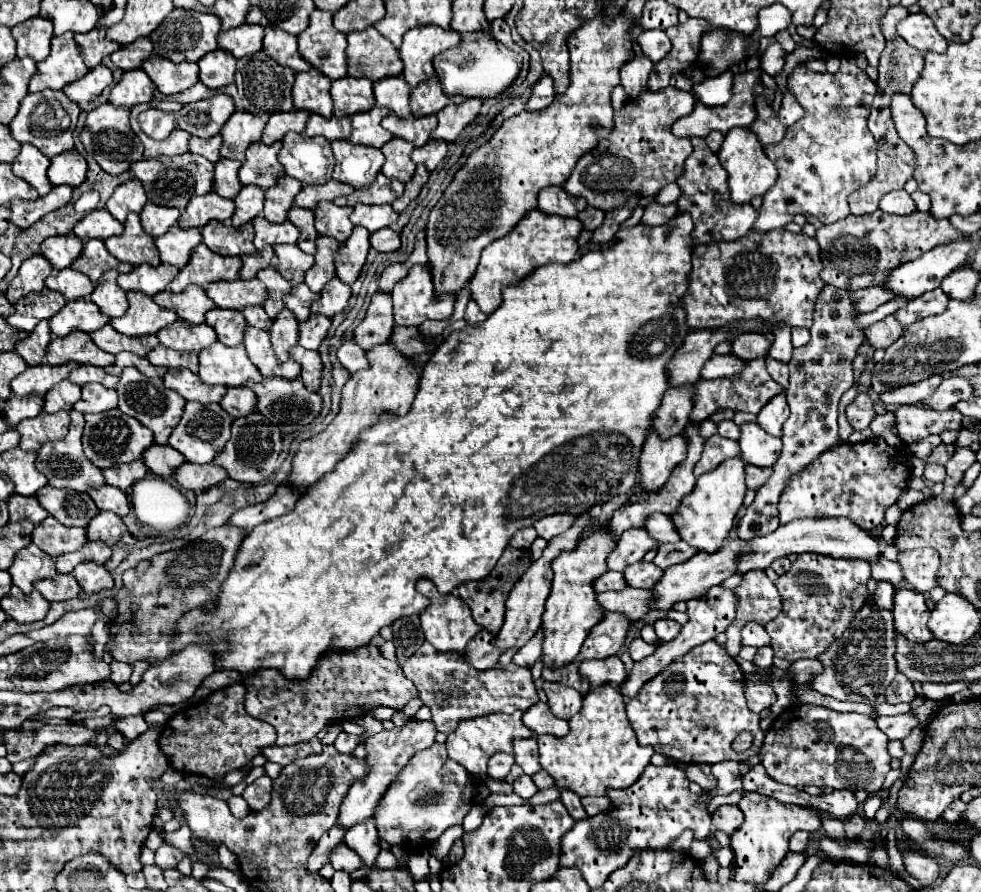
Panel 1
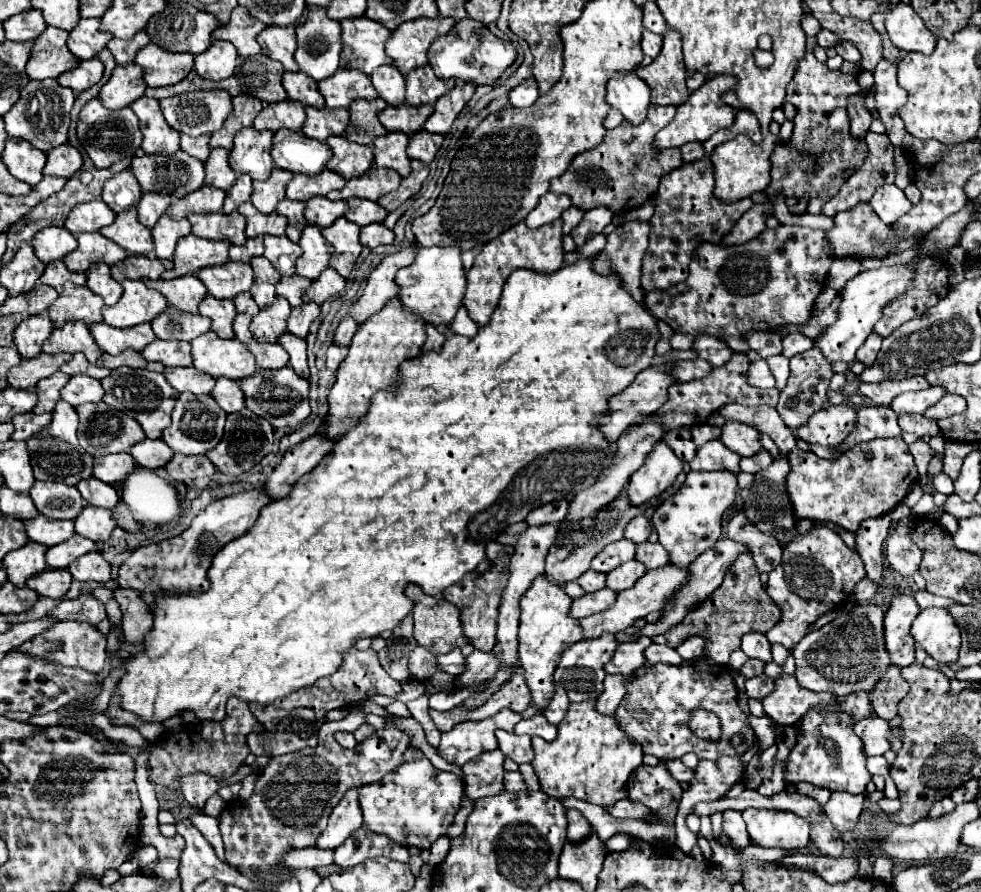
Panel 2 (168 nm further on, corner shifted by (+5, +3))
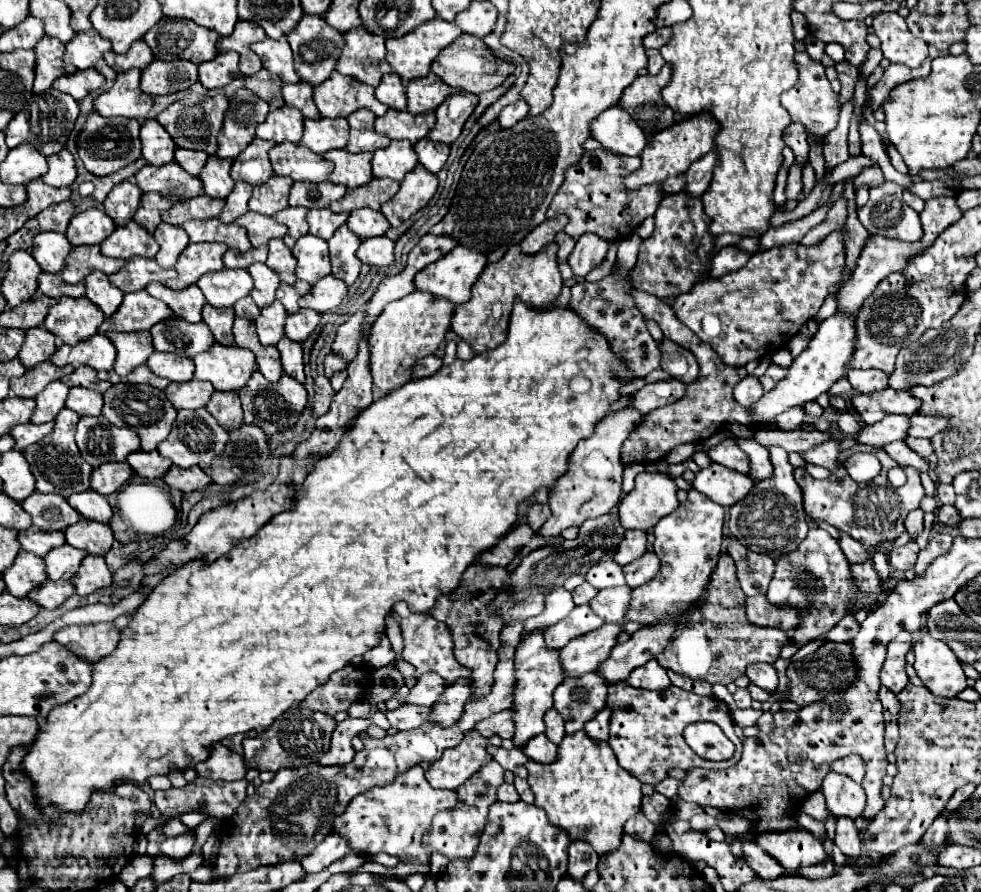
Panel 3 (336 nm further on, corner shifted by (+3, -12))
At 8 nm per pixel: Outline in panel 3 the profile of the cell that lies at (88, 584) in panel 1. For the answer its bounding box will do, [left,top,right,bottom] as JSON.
[71,556,111,596]

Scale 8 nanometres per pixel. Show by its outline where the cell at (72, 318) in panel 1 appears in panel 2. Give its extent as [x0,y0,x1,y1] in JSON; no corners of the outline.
[49,283,103,327]

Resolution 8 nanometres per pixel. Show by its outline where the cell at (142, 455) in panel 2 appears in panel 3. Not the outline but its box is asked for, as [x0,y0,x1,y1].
[127,450,171,480]

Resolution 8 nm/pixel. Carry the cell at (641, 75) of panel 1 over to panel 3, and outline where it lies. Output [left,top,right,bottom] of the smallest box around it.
[591,106,647,156]

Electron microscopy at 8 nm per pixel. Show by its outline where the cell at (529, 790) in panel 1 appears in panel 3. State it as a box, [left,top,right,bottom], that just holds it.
[497,784,519,802]

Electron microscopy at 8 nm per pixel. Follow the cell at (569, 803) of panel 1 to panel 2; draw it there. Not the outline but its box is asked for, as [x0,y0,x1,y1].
[567,809,591,843]

